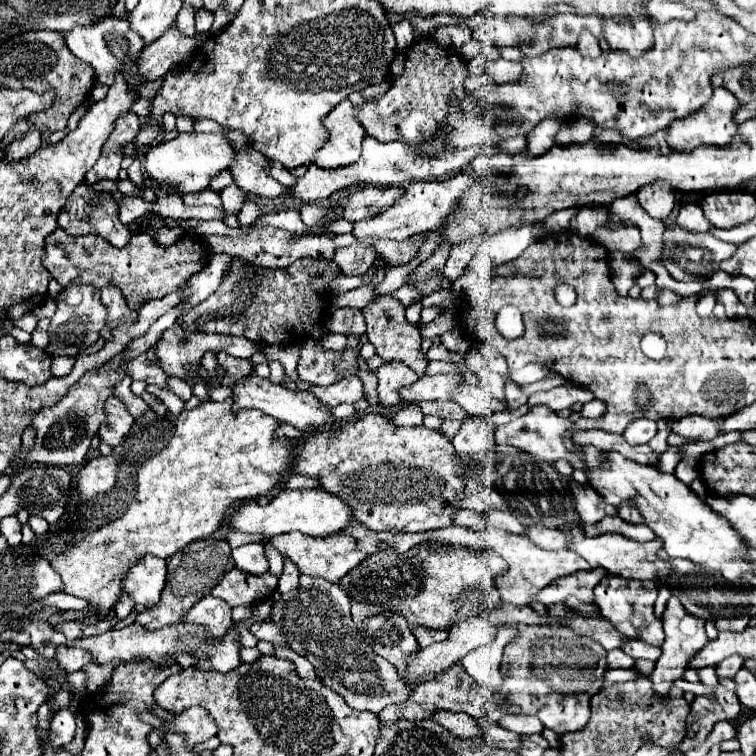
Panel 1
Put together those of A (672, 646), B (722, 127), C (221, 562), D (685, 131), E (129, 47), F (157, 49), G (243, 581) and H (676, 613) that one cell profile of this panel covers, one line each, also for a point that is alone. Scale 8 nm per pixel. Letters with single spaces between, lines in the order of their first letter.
A H
B D
C
E
F
G

